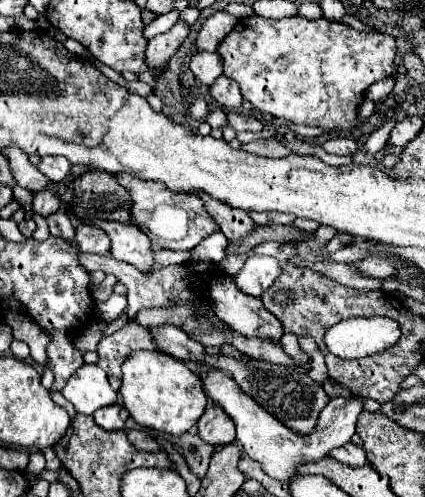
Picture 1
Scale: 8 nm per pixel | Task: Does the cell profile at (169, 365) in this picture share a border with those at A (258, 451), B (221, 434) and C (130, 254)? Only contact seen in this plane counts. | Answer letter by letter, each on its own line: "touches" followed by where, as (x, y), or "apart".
A: touches (203, 385)
B: touches (203, 412)
C: apart

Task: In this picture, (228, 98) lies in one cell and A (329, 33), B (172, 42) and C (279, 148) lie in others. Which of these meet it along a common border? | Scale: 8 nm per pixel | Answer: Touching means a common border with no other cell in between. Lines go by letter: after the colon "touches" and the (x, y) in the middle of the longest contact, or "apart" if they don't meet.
A: touches (236, 83)
B: apart
C: apart

